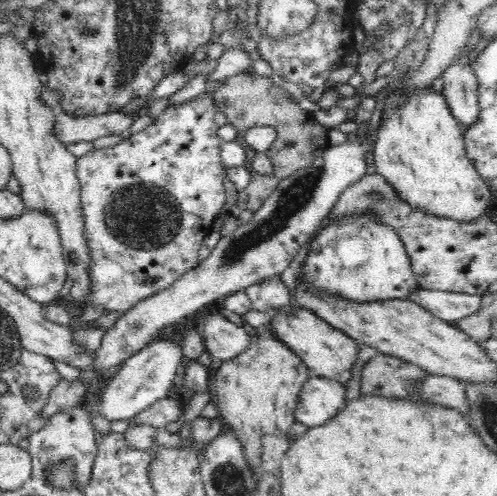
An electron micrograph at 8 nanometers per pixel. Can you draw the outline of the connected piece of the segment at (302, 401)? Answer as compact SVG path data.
M324 375L309 376L299 394L296 420L309 427L319 425L332 418L346 401L344 383Z

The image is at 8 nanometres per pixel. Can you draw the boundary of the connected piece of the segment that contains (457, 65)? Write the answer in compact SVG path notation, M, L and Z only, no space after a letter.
M465 50L444 72L444 89L441 94L454 120L464 128L472 128L480 120L481 108L478 103L478 86Z

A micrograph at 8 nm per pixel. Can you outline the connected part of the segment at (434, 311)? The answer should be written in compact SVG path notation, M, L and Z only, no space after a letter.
M420 286L414 287L407 297L432 316L450 323L473 313L481 301L480 295L477 294L448 292Z

